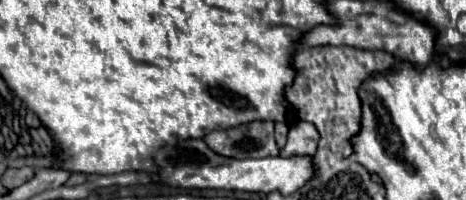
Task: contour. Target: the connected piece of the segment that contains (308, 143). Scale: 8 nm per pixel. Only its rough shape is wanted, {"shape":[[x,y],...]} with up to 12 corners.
{"shape":[[311,122],[289,128],[281,156],[315,154],[321,134]]}

